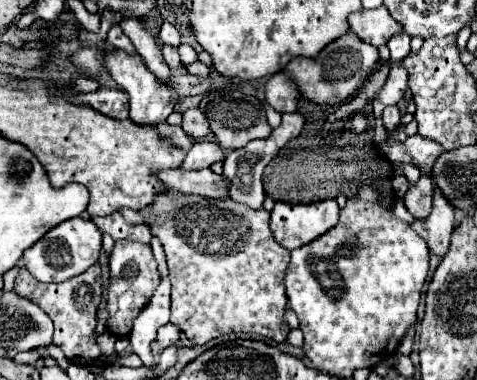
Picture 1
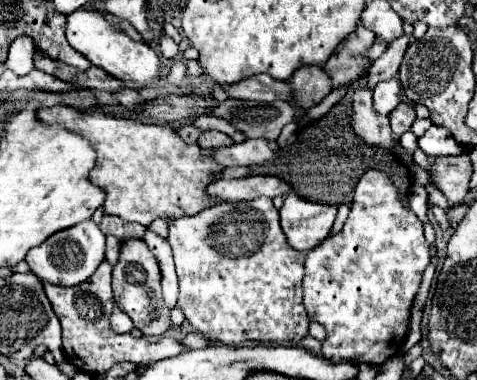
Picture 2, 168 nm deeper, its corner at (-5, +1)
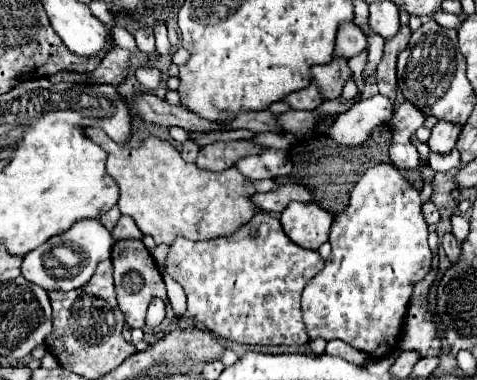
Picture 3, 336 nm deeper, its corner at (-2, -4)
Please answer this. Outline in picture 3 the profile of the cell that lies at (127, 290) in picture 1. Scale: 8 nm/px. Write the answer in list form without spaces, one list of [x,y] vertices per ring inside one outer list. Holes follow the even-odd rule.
[[[117,240],[113,244],[113,254],[111,254],[113,266],[115,266],[115,290],[117,290],[117,302],[121,312],[125,314],[125,322],[129,328],[141,328],[143,332],[163,332],[175,318],[169,300],[167,300],[167,292],[165,292],[165,284],[163,284],[163,276],[151,256],[151,252],[145,248],[145,244],[141,240]],[[153,298],[161,298],[167,304],[167,316],[163,320],[161,326],[157,328],[149,328],[145,324],[145,314],[147,314],[147,306],[151,304]]]

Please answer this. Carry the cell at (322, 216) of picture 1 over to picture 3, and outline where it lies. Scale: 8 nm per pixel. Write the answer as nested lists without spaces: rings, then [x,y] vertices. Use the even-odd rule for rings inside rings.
[[[291,202],[281,214],[285,234],[301,248],[317,250],[329,238],[333,216],[317,204]]]

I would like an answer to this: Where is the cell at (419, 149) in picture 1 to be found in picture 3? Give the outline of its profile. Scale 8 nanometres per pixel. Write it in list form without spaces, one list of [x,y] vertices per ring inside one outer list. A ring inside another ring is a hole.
[[[439,120],[437,126],[431,130],[431,138],[429,138],[427,146],[435,152],[449,154],[455,148],[455,142],[457,142],[459,134],[461,134],[461,126],[453,124],[453,122]]]

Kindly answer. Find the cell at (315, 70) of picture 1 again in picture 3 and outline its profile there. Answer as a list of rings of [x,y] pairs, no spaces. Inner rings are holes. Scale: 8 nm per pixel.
[[[345,22],[341,24],[339,32],[337,32],[337,44],[335,44],[335,56],[357,56],[367,48],[367,38],[361,32],[359,26],[355,26],[353,22]]]

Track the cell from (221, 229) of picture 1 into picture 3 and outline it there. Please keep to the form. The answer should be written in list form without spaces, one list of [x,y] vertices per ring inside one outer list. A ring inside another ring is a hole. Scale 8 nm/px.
[[[257,212],[249,224],[227,238],[215,238],[205,242],[191,242],[185,238],[177,238],[169,250],[165,272],[171,274],[187,294],[187,312],[189,316],[215,336],[223,340],[233,340],[251,346],[303,346],[309,342],[305,334],[305,324],[301,316],[301,292],[309,278],[315,272],[321,272],[325,266],[323,258],[317,250],[307,250],[293,244],[277,218],[269,216],[269,212]]]

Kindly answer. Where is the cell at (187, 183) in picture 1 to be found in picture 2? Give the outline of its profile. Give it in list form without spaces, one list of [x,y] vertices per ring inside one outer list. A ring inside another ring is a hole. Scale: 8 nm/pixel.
[[[250,175],[242,179],[216,179],[206,187],[208,195],[220,201],[252,201],[256,197],[276,197],[290,191],[290,187],[278,177]]]

